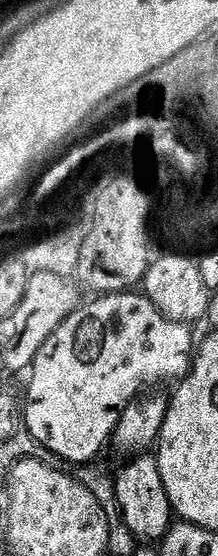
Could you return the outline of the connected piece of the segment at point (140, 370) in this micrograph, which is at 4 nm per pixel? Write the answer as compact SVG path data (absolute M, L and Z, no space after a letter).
M121 291L119 293L110 293L107 295L97 296L96 301L92 301L89 305L81 304L69 317L64 320L62 327L58 327L58 331L54 331L54 335L50 335L50 339L46 339L46 343L42 343L42 347L38 351L36 360L30 366L30 374L32 378L28 381L28 402L22 405L22 425L28 428L28 433L41 445L44 449L49 449L56 457L61 457L64 461L73 461L73 466L79 467L87 465L97 460L103 449L112 440L112 433L116 429L118 419L133 399L139 397L145 392L146 387L156 387L159 381L179 382L187 377L190 368L190 358L194 353L194 341L192 345L192 329L191 324L183 321L171 321L166 315L162 315L162 311L158 311L158 307L154 307L154 303L150 303L150 299L144 296L140 291Z

